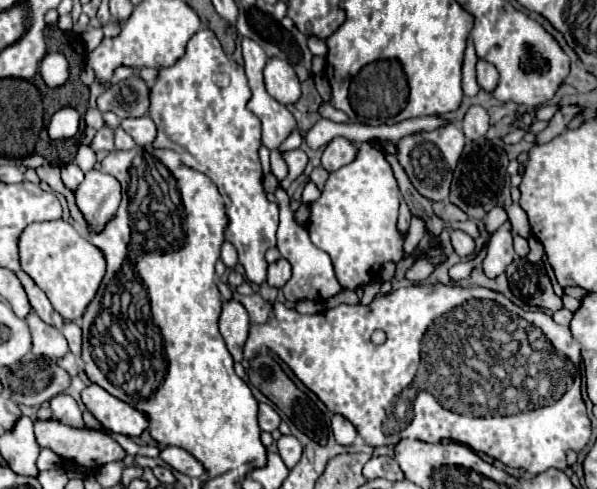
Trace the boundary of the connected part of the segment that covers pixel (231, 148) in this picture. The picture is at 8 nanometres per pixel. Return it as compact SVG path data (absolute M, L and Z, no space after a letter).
M205 29L191 37L187 53L175 65L159 71L151 87L149 117L157 125L153 147L177 151L187 167L205 173L217 185L229 213L225 239L237 247L247 279L261 285L267 277L265 251L277 241L277 203L271 203L263 189L263 169L257 155L261 121L245 107L249 97L243 67L229 59L215 33Z

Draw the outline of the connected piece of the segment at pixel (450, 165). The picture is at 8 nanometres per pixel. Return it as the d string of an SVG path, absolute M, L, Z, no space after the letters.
M447 123L435 131L419 131L419 133L401 137L399 141L395 141L395 149L397 149L395 157L405 169L405 173L409 175L415 189L423 197L431 201L445 201L449 199L449 185L453 179L453 169L459 161L463 145L465 145L465 139L463 139L461 129L453 123Z

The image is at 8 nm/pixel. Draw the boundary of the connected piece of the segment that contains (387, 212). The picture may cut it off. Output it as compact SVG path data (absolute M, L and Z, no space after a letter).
M363 143L359 147L357 159L353 163L329 173L329 179L327 179L323 191L321 191L321 197L309 205L309 209L311 209L311 217L309 217L309 223L307 223L309 237L311 237L313 245L323 249L331 257L337 281L341 283L343 289L357 291L363 285L375 281L379 277L379 269L387 261L399 263L403 259L403 255L405 255L405 251L403 251L405 235L397 229L399 195L401 193L399 193L397 181L395 181L393 171L391 171L387 159L383 157L383 153L377 151L375 147L371 147L369 143Z

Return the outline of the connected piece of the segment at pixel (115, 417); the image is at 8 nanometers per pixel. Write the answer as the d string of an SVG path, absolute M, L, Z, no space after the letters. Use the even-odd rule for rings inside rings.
M95 383L83 389L81 399L85 407L89 409L89 413L113 433L121 433L127 437L139 437L149 427L145 413L133 409L129 403L123 403L121 399L113 397L111 393L107 393L103 387Z

